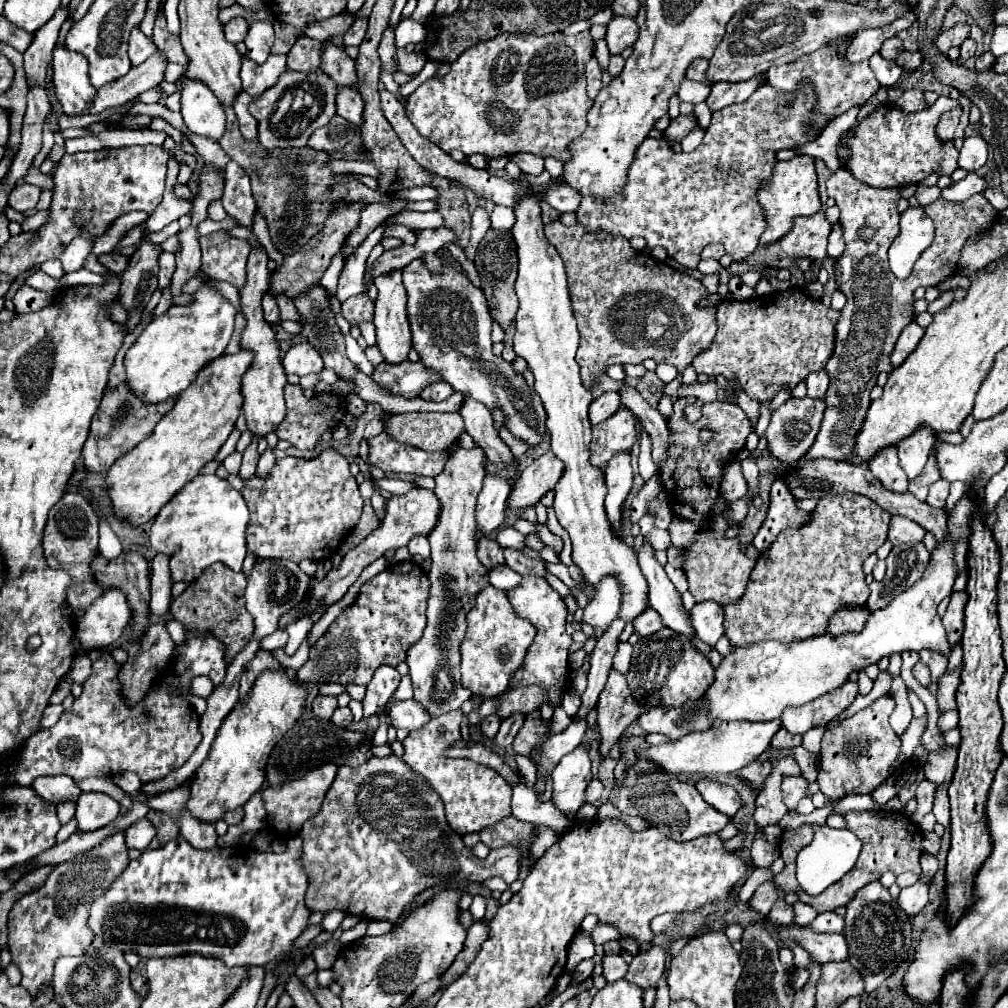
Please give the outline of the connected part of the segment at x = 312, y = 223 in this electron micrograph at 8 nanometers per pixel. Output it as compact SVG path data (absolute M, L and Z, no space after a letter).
M225 108L225 114L227 114L227 130L225 130L223 138L219 140L219 144L227 152L227 156L231 160L239 162L239 166L243 166L243 170L249 174L251 190L253 190L253 196L257 200L257 208L263 214L263 218L267 220L267 224L269 224L269 234L271 234L271 240L273 240L275 248L283 256L289 256L289 254L297 252L303 244L307 244L307 238L311 238L313 234L317 234L323 228L325 216L329 214L329 210L331 210L331 206L335 202L339 202L339 200L363 200L363 202L372 204L389 202L391 200L391 197L387 196L387 194L377 194L375 190L363 186L357 180L349 180L345 184L337 184L333 180L333 172L325 166L325 162L329 160L327 152L317 152L317 150L313 150L309 146L305 146L305 148L275 148L275 150L257 148L255 140L247 142L245 138L241 138L239 122L237 122L237 116L235 116L233 108Z

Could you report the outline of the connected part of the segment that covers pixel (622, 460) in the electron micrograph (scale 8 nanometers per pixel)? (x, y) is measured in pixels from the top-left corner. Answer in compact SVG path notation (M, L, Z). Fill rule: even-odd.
M629 452L615 454L607 468L605 468L605 486L607 486L607 498L605 498L605 512L611 522L611 530L615 536L621 538L623 524L621 524L621 512L623 502L629 496L629 490L633 486L633 472L631 472L631 458Z

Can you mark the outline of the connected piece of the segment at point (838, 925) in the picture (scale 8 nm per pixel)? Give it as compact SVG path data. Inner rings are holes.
M823 912L823 914L819 914L819 916L813 920L811 926L813 926L817 932L843 932L845 922L843 922L843 918L841 918L839 914L835 914L835 912Z

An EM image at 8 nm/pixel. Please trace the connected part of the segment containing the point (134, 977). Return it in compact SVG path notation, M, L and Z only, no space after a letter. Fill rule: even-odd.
M135 970L131 972L131 986L135 988L135 992L139 992L139 996L147 996L147 978Z

